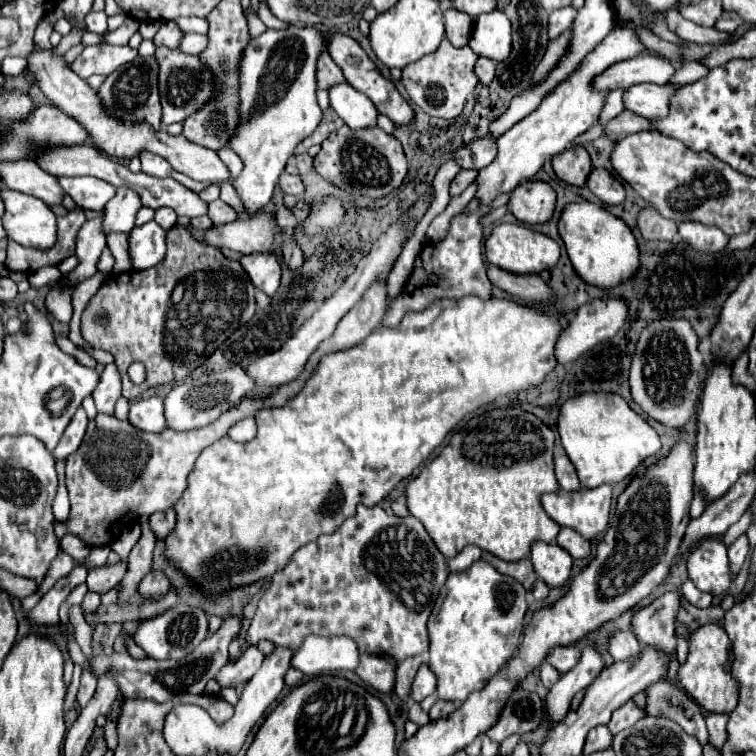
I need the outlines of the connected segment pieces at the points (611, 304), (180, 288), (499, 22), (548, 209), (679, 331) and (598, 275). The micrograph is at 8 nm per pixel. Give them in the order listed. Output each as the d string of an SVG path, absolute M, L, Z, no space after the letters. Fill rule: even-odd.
M604 297L604 299L594 299L594 301L586 303L586 305L582 305L572 315L568 327L564 329L564 333L560 335L560 339L556 343L556 359L558 359L558 363L576 361L588 349L596 347L602 341L612 339L616 335L616 331L626 323L626 319L628 319L628 301L624 301L622 297Z
M172 227L166 235L168 251L166 259L150 267L146 271L128 271L120 275L110 275L104 285L96 291L96 295L88 301L82 313L82 337L96 349L104 349L114 355L114 363L122 375L122 395L128 401L134 401L140 393L150 387L184 381L184 377L200 367L210 353L218 349L240 325L248 323L254 317L256 301L254 301L254 285L244 273L238 261L226 259L218 249L212 249L198 241L186 227ZM106 311L108 325L96 325L96 315ZM132 363L144 363L146 379L140 385L134 385L128 377L128 367Z
M492 11L476 17L470 49L494 61L504 61L512 47L512 29L510 21L502 11Z
M524 181L512 193L508 211L522 223L546 223L556 203L554 189L544 181Z
M660 319L650 323L636 345L636 353L630 367L630 391L632 399L656 421L660 421L666 427L682 429L686 423L694 417L696 399L700 397L700 371L704 367L704 357L698 351L698 337L692 331L690 323L686 319Z
M586 199L568 203L560 215L558 233L576 273L590 285L610 289L620 281L630 279L638 269L638 245L632 231L622 219L614 217L596 203Z

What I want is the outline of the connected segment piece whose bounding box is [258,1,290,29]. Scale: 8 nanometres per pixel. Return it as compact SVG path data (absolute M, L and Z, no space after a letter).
M262 1L260 3L260 19L262 19L262 23L268 27L268 29L288 29L290 25L288 23L282 23L280 19L276 19L274 15L272 15L272 11L268 11L268 5L266 5L266 1Z

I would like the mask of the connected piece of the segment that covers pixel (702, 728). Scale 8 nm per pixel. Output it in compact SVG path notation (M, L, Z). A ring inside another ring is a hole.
M658 681L648 689L648 705L646 711L652 717L668 717L676 721L680 727L688 731L688 735L696 737L700 745L708 743L706 721L700 713L700 707L684 693L678 685L668 681Z

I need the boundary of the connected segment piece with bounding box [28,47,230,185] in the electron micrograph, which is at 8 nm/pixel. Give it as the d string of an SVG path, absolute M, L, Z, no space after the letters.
M34 47L34 51L28 55L28 73L34 79L34 85L42 89L42 93L64 113L74 117L90 135L92 143L106 155L122 157L122 159L132 159L138 157L142 151L150 151L156 155L162 155L164 159L170 161L172 169L196 179L196 181L210 181L220 185L222 181L230 179L230 173L226 165L218 159L216 151L204 149L192 141L188 141L184 135L170 135L168 131L152 131L150 125L140 125L140 123L124 123L112 113L104 109L104 103L98 99L98 91L92 89L82 77L72 73L70 65L66 63L64 55L58 55L54 49L40 49Z

